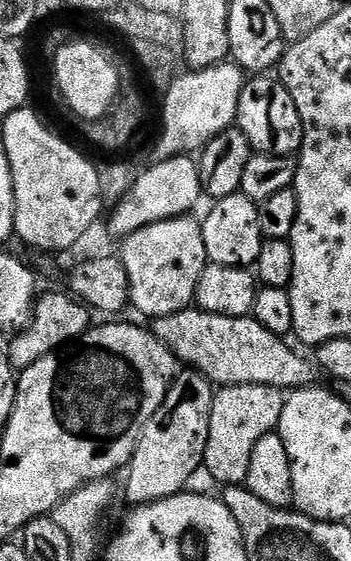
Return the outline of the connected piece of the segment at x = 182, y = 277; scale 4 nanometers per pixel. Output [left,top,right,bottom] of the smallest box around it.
[121,216,209,320]

